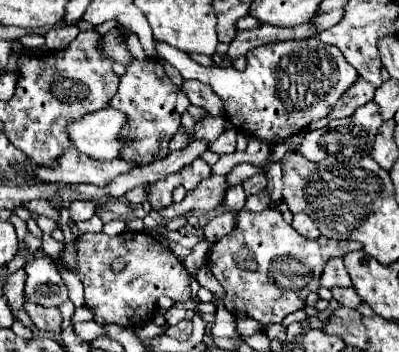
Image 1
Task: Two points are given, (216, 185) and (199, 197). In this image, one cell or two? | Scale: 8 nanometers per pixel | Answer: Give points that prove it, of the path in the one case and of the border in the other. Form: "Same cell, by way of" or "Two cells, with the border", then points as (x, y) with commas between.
Same cell, by way of (203, 185)

